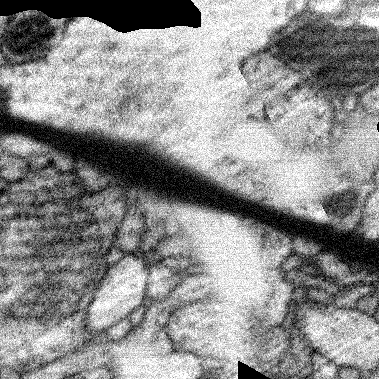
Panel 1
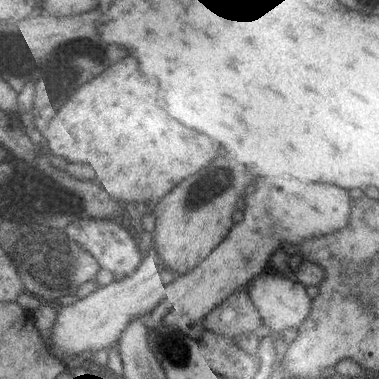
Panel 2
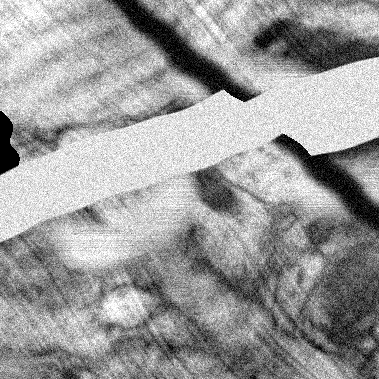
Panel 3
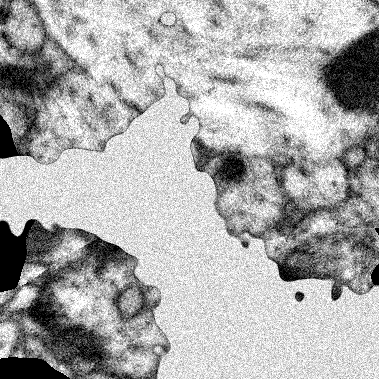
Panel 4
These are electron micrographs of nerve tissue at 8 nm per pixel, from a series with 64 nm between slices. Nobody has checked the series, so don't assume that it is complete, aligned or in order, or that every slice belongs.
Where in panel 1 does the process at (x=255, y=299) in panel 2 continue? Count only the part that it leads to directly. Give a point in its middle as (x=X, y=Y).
(x=123, y=287)

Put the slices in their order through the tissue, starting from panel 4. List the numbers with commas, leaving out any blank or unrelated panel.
4, 1, 3, 2

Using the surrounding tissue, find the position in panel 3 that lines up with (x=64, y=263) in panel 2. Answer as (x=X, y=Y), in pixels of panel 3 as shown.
(x=327, y=301)

